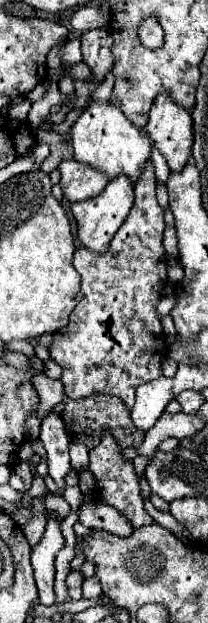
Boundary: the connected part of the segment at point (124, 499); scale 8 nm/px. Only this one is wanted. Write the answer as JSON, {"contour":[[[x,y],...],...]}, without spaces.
{"contour":[[[103,430],[101,442],[89,450],[89,466],[87,472],[93,474],[95,482],[99,484],[99,502],[113,506],[115,510],[119,510],[131,524],[143,526],[143,524],[151,524],[153,518],[149,518],[149,514],[145,514],[143,508],[143,498],[141,498],[141,488],[139,488],[139,476],[133,468],[133,462],[127,460],[121,454],[121,448],[115,440],[115,436],[111,436],[109,430]]]}

